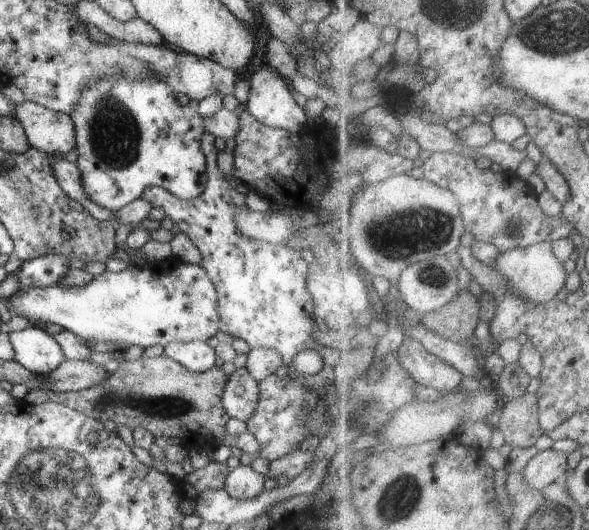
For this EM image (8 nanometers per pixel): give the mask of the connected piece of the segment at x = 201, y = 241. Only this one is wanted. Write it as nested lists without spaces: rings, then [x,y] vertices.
[[[204,133],[200,137],[200,150],[204,153],[207,164],[207,187],[204,192],[192,200],[183,201],[171,192],[159,186],[149,186],[141,194],[142,200],[154,208],[164,210],[165,216],[180,228],[180,233],[186,234],[200,251],[202,260],[199,266],[204,269],[210,282],[217,292],[219,308],[220,332],[230,334],[234,338],[241,338],[248,343],[251,350],[272,349],[283,358],[283,366],[292,368],[292,358],[302,350],[315,350],[321,359],[319,373],[315,375],[301,375],[298,380],[306,389],[318,387],[332,387],[344,377],[343,367],[356,362],[359,349],[356,339],[334,339],[328,337],[320,327],[320,314],[325,305],[315,288],[316,279],[313,271],[317,264],[306,253],[292,251],[283,244],[273,245],[259,240],[248,238],[240,233],[235,225],[233,215],[234,204],[228,193],[229,182],[224,179],[217,163],[218,150],[214,146],[215,136]]]

